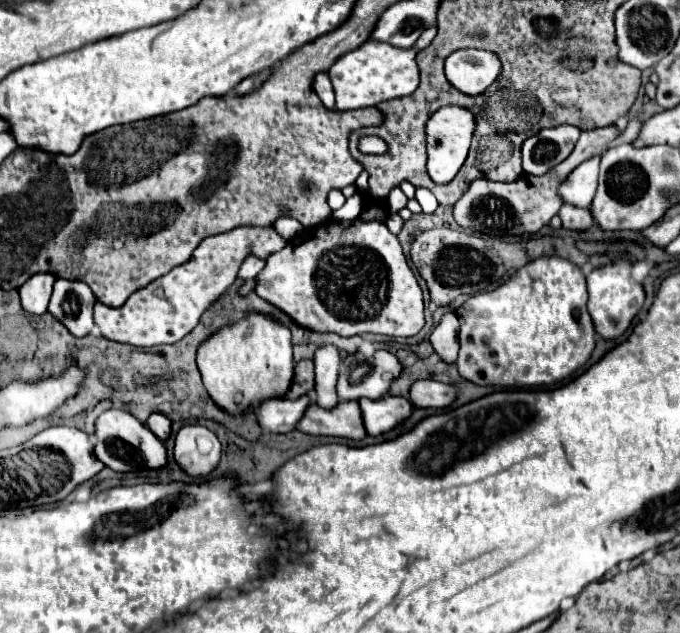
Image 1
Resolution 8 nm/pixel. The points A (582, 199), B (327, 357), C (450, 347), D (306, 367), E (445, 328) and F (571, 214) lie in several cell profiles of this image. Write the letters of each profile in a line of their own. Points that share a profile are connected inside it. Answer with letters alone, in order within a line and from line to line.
A
B
C E
D
F

